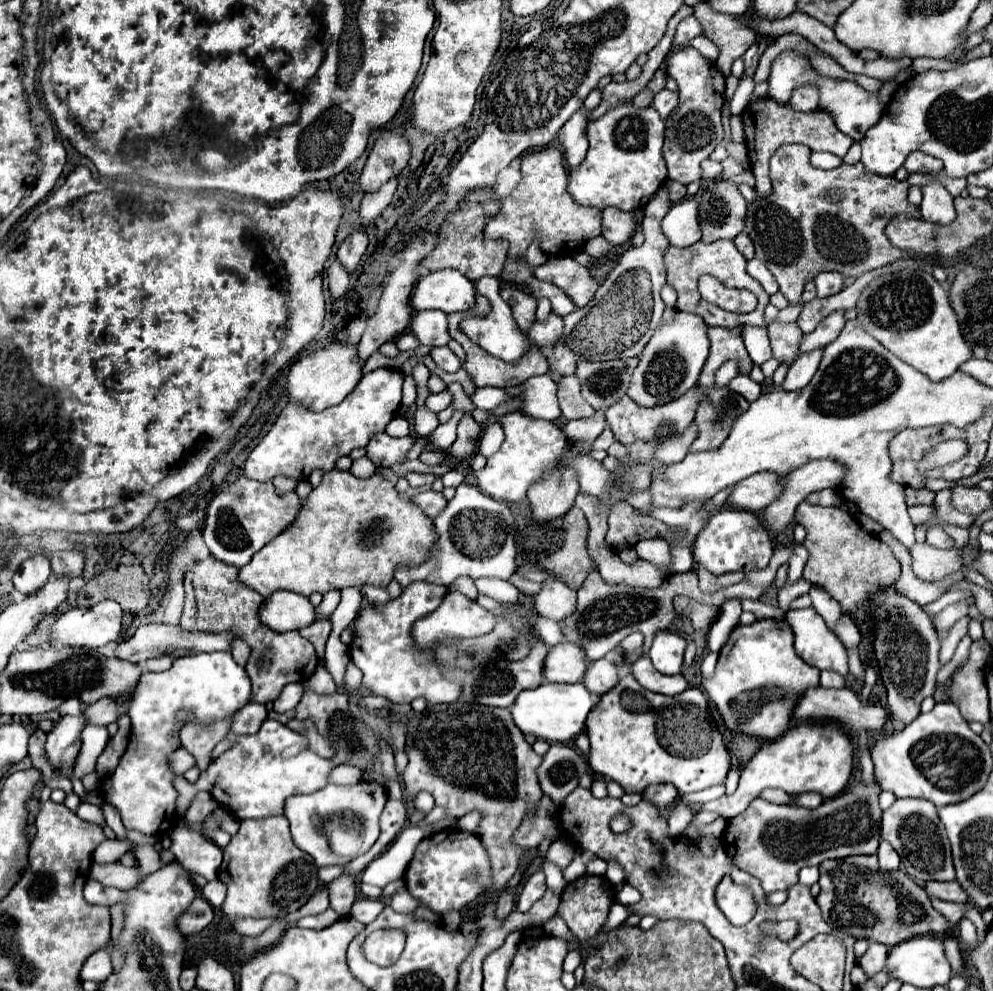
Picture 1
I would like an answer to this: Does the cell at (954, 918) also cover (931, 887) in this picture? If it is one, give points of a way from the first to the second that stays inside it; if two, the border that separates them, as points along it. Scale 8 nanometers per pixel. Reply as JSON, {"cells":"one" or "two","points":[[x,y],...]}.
{"cells":"two","points":[[931,898],[938,898],[938,900],[963,903],[966,905]]}

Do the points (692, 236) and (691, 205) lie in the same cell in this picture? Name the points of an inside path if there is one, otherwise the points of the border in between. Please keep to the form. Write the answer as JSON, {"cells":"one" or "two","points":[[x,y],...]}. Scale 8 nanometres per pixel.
{"cells":"one","points":[[690,221]]}

